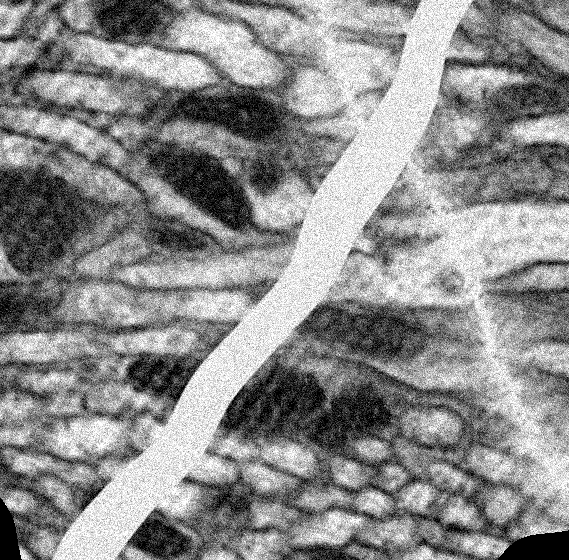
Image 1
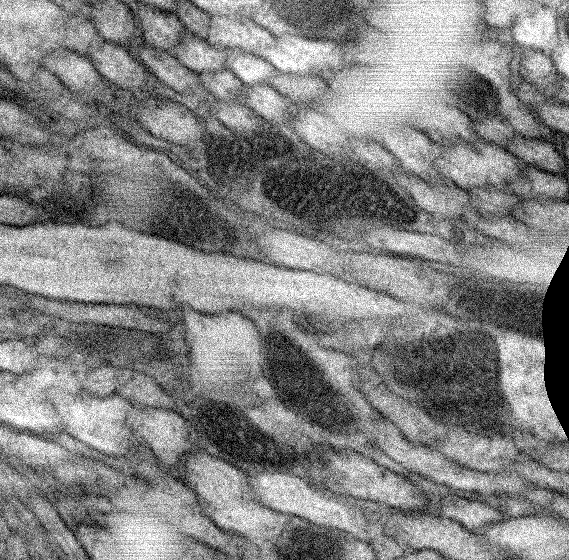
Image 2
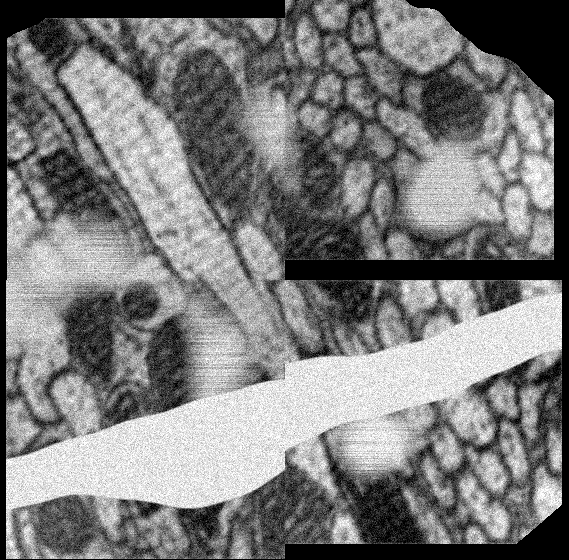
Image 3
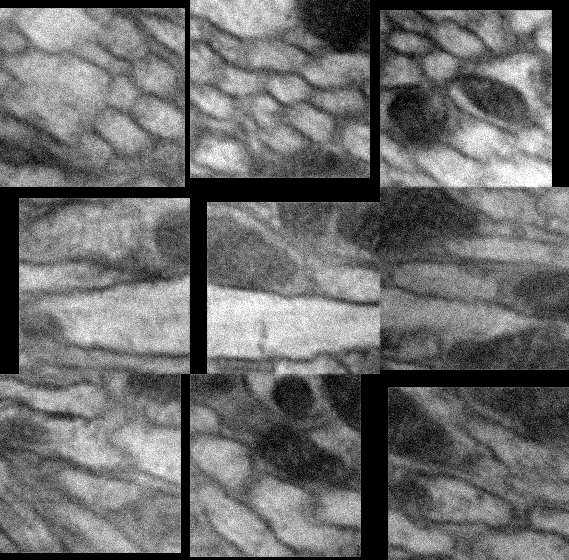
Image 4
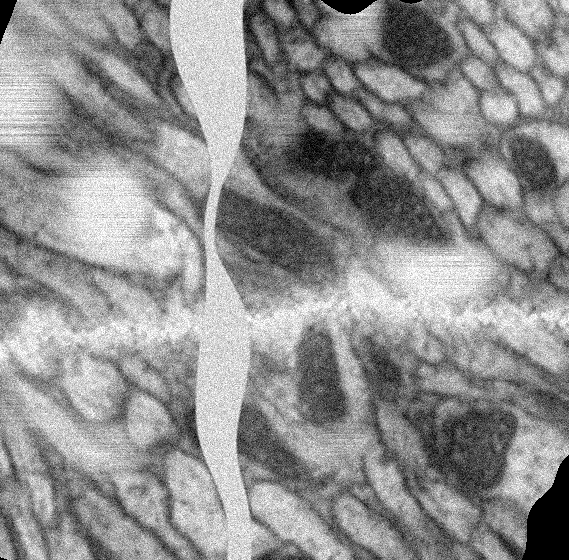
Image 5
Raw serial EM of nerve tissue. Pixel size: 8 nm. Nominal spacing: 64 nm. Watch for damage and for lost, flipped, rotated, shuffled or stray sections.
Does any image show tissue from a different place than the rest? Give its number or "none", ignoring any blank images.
none

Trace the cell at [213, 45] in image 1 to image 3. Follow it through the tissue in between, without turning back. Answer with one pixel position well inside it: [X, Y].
[45, 353]

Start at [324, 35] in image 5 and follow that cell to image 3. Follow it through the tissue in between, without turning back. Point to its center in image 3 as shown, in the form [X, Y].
[384, 77]

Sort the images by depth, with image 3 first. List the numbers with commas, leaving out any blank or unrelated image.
3, 4, 2, 1, 5

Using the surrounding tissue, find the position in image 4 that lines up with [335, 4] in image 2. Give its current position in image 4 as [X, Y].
[360, 12]

